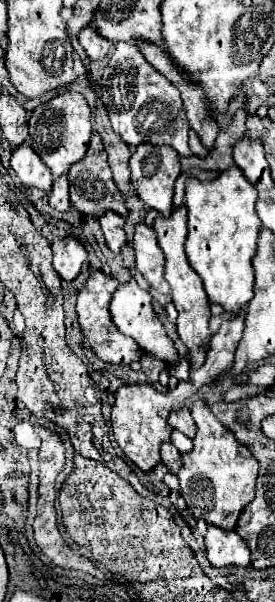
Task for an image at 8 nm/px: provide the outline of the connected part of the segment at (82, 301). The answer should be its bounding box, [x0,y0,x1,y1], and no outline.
[76,270,142,364]

